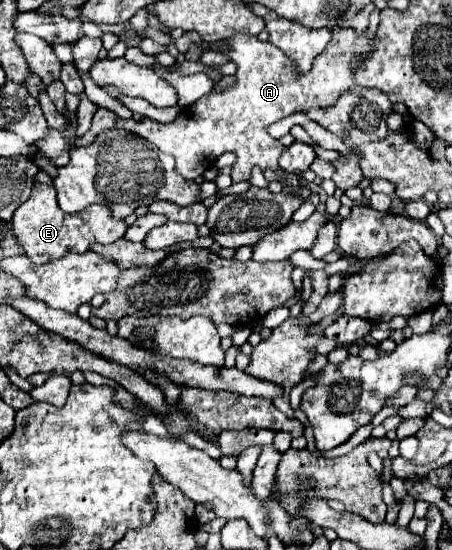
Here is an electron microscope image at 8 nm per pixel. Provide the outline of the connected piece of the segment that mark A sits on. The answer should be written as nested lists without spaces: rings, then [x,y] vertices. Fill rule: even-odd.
[[[336,27],[332,29],[332,41],[326,45],[322,55],[314,59],[310,73],[298,75],[294,71],[294,63],[282,51],[278,51],[278,47],[258,41],[254,35],[238,33],[232,35],[228,43],[228,57],[238,67],[232,87],[226,87],[218,93],[212,91],[196,103],[182,107],[178,117],[170,123],[144,119],[140,123],[128,125],[132,133],[148,139],[160,151],[174,155],[176,171],[186,179],[196,179],[203,175],[208,168],[204,163],[210,166],[209,159],[216,159],[226,151],[238,155],[238,161],[232,167],[234,183],[250,179],[254,165],[260,169],[272,167],[280,171],[278,157],[282,155],[282,143],[268,135],[268,125],[286,115],[308,111],[312,107],[330,107],[340,97],[340,91],[354,85],[354,69],[372,49],[372,43],[366,39],[366,35],[358,37],[350,29]],[[216,119],[222,119],[224,125],[220,125]]]

